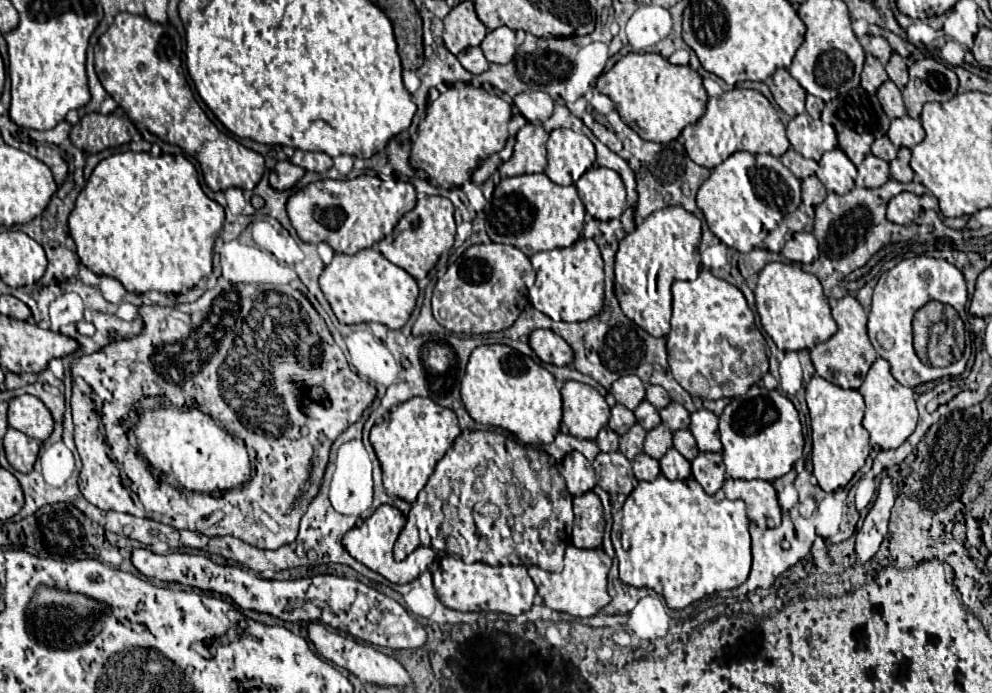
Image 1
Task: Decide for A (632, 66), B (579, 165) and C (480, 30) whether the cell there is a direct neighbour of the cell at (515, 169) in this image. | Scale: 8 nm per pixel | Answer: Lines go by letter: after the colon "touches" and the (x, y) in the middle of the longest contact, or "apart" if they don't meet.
A: apart
B: touches (547, 153)
C: apart

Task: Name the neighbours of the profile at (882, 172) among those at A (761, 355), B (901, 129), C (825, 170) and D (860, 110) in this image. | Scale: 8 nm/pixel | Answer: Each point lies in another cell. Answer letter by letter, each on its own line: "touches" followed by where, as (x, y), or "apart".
A: apart
B: apart
C: touches (855, 176)
D: touches (863, 159)

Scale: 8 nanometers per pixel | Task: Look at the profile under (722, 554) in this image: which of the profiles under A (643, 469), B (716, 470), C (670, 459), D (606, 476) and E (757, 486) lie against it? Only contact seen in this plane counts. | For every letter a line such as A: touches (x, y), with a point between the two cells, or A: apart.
A: touches (651, 480)
B: touches (703, 488)
C: touches (672, 479)
D: touches (633, 489)
E: touches (744, 504)

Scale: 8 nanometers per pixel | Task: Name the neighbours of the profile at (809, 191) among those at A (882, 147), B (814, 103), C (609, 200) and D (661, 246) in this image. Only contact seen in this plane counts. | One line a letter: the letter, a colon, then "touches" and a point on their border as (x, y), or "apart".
A: apart
B: apart
C: apart
D: apart

